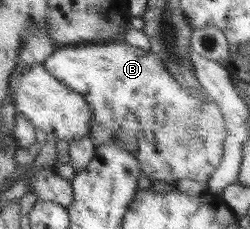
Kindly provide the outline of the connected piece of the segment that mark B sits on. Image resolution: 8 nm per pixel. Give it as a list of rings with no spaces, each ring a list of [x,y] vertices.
[[[113,40],[107,44],[88,42],[57,48],[44,67],[59,82],[82,94],[92,108],[91,141],[97,148],[114,142],[137,159],[141,175],[151,181],[178,183],[183,179],[208,182],[223,157],[223,144],[227,127],[217,103],[209,96],[206,101],[193,91],[184,89],[167,72],[163,61],[151,50],[131,46],[123,40]]]

